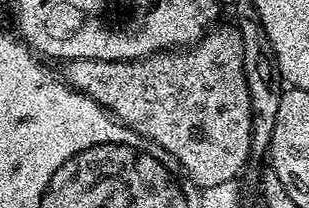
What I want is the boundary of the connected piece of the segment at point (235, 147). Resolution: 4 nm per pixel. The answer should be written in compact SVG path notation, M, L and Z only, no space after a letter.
M214 27L197 44L191 44L188 48L157 52L153 56L143 57L142 60L71 60L64 65L63 79L69 87L77 92L82 92L85 96L90 96L99 106L106 108L115 119L126 124L132 132L137 132L143 138L153 140L159 146L163 146L163 150L167 150L177 159L198 188L204 190L211 186L219 186L222 182L237 180L253 152L253 143L251 142L253 107L251 106L251 94L247 90L247 78L243 74L243 38L236 27L221 27Z

